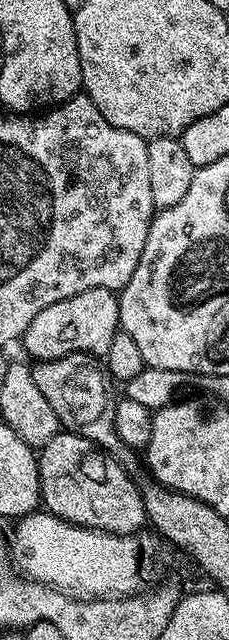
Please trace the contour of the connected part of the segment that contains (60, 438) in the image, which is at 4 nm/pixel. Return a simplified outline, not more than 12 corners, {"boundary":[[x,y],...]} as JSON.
{"boundary":[[60,431],[38,450],[46,512],[122,537],[148,524],[136,478]]}

